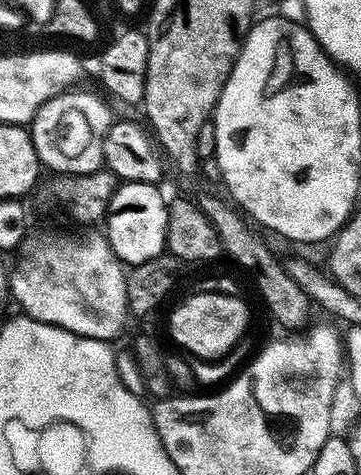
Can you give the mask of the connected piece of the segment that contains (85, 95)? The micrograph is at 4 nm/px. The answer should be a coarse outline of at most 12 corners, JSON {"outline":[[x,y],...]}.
{"outline":[[94,93],[50,98],[30,125],[45,169],[104,168],[114,112]]}

